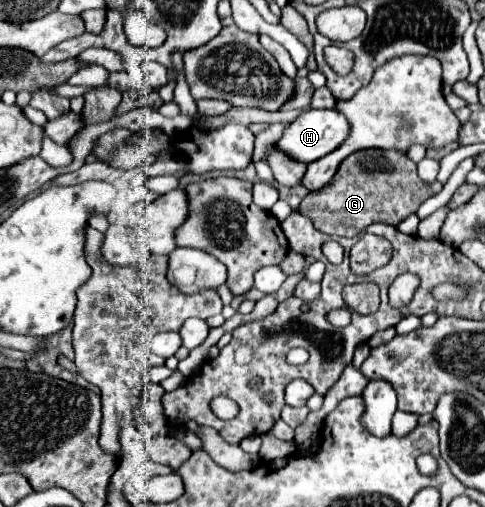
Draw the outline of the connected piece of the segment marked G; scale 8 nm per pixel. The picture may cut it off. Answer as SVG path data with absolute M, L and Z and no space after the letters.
M361 150L341 162L327 186L309 192L301 200L299 212L305 214L319 232L353 238L375 222L399 224L409 214L417 212L421 202L441 192L441 188L443 184L439 182L423 182L417 176L417 164L411 162L407 154L395 150Z

